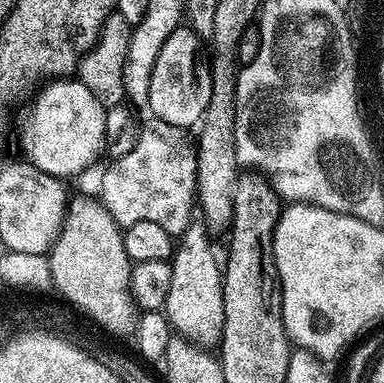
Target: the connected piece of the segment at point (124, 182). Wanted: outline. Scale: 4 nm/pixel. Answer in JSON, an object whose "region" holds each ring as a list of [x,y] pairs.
{"region":[[[149,119],[137,131],[137,142],[127,155],[110,160],[109,170],[101,177],[99,199],[111,211],[115,223],[122,230],[135,223],[159,223],[163,231],[180,235],[189,226],[195,213],[197,196],[197,151],[189,133],[179,126],[171,126],[161,120]]]}

